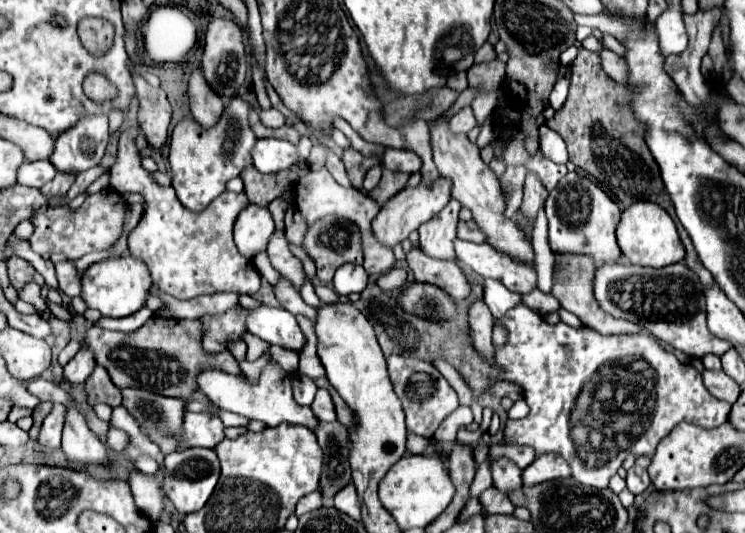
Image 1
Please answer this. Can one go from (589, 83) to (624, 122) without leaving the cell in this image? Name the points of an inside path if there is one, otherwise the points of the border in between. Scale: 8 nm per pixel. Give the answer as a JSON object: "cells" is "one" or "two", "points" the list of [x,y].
{"cells":"one","points":[[604,108]]}

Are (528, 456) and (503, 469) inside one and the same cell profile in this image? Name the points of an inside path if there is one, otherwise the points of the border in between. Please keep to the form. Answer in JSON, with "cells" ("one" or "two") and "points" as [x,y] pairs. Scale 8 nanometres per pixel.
{"cells":"two","points":[[501,455],[506,457],[506,459],[509,459],[511,462],[514,462],[522,471]]}

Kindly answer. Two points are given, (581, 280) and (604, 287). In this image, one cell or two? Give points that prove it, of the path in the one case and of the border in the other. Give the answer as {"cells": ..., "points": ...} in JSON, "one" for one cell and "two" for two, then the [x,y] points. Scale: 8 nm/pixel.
{"cells":"two","points":[[597,264],[593,278],[594,290],[592,293],[599,308],[615,318],[630,320],[639,326],[645,327],[654,337]]}

